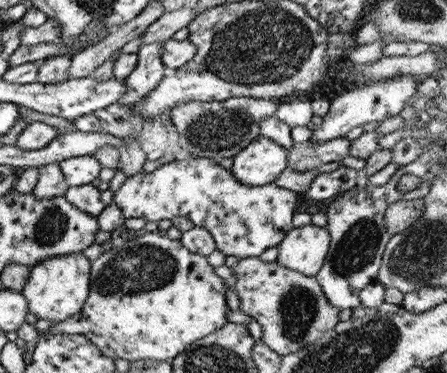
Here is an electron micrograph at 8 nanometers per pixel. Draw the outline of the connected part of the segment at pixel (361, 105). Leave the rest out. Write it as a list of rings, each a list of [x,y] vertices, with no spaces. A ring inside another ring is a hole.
[[[397,75],[381,83],[370,83],[361,89],[338,91],[337,95],[331,99],[327,113],[320,120],[316,120],[316,129],[306,143],[317,145],[323,141],[331,141],[333,138],[343,137],[347,131],[358,125],[379,123],[398,115],[399,111],[414,97],[419,79],[411,75]]]

